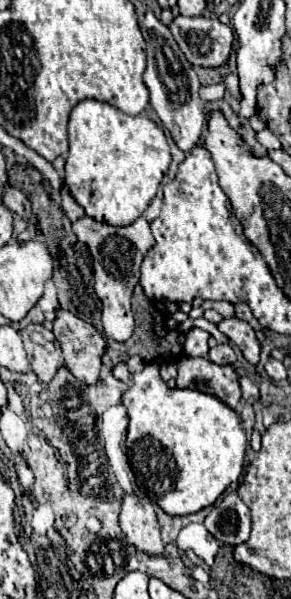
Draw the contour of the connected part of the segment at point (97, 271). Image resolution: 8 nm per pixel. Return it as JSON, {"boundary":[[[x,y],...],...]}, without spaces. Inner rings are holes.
{"boundary":[[[83,217],[73,223],[73,231],[81,243],[89,247],[93,259],[93,279],[95,279],[95,293],[101,299],[101,325],[107,339],[113,341],[127,341],[134,332],[135,321],[131,309],[133,287],[139,279],[139,267],[145,257],[145,251],[155,243],[149,223],[145,217],[139,217],[135,223],[127,227],[113,227],[107,223],[97,223],[91,217]]]}

